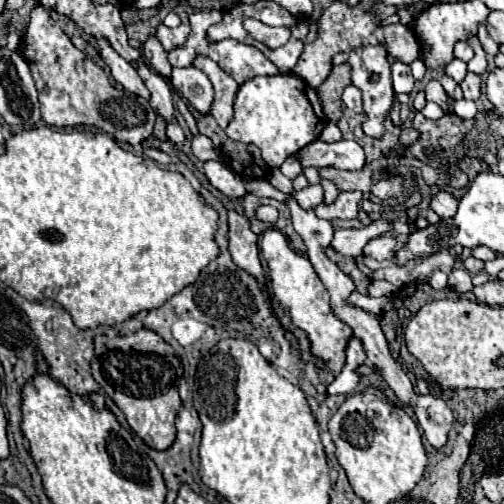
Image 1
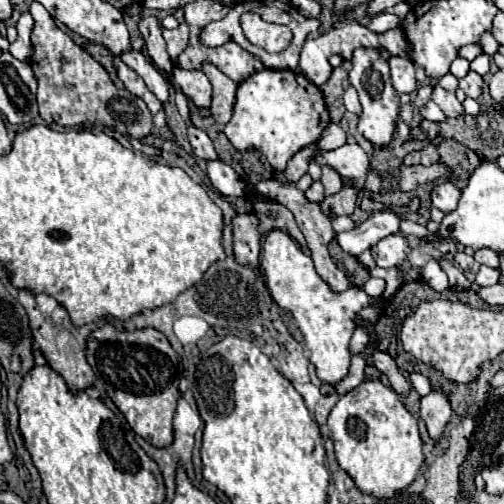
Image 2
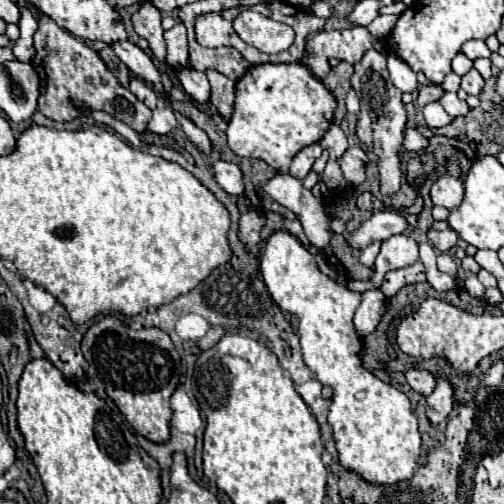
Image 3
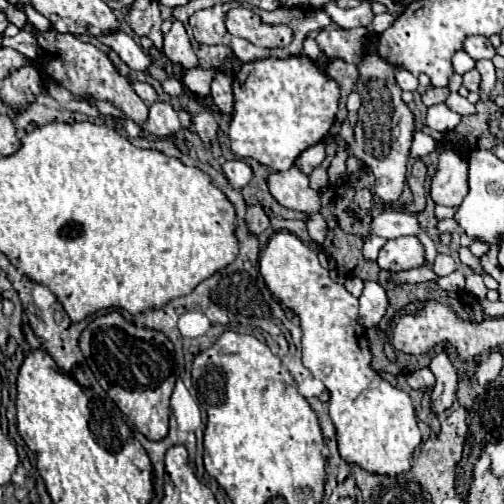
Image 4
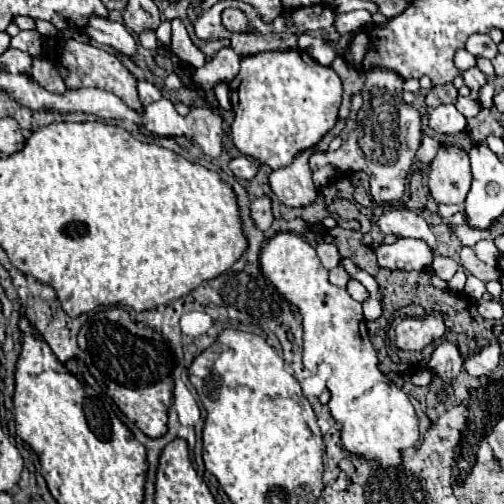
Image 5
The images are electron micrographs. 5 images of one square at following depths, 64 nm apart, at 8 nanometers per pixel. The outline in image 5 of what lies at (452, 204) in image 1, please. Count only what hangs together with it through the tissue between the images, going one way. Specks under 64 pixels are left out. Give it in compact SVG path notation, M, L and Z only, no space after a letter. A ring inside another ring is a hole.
M440 146L430 172L430 194L438 204L462 204L470 190L472 174L468 154L456 146Z

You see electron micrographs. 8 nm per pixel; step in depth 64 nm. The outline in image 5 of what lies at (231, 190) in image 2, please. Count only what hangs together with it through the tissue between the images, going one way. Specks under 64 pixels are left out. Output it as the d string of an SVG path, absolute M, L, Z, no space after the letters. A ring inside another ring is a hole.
M240 156L240 158L234 158L228 162L228 168L230 172L236 176L236 178L244 178L244 180L252 180L258 172L256 164L252 160L248 160L246 156Z

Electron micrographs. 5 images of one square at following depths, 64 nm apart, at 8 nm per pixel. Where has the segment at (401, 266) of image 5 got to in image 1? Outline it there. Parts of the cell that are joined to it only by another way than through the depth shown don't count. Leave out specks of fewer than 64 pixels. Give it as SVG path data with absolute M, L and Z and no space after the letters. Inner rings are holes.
M382 234L378 238L372 238L366 246L364 246L364 256L376 258L376 260L390 260L392 258L392 248L396 246L396 240L390 234Z

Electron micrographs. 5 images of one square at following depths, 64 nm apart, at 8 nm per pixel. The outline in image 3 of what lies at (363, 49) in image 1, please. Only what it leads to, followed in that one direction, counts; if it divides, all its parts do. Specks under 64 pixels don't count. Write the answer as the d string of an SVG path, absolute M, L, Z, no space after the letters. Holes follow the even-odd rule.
M370 48L364 52L362 60L354 64L354 74L350 78L352 88L360 96L362 110L358 114L356 134L362 142L362 148L370 154L370 158L378 158L380 166L380 180L382 180L382 194L392 196L400 190L402 170L400 170L400 152L402 152L402 134L406 128L406 110L402 104L402 92L392 84L386 68L386 56L378 50Z

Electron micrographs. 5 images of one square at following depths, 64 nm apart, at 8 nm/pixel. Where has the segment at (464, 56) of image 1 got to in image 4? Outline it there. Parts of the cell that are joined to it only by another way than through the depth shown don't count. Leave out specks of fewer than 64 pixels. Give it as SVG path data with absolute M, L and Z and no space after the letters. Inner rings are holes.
M470 36L464 42L464 52L468 52L474 60L492 58L496 54L496 50L492 48L492 44L490 44L490 40L486 36Z

